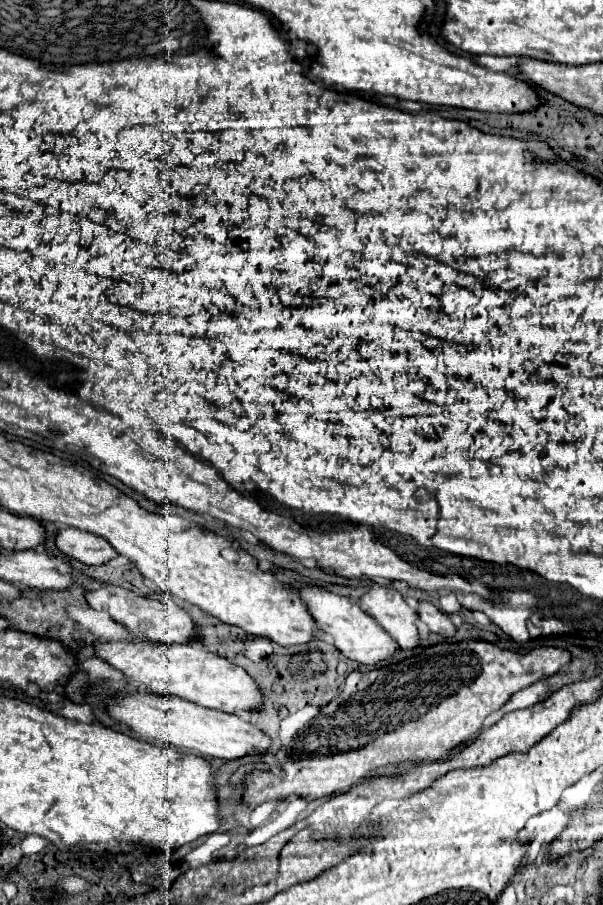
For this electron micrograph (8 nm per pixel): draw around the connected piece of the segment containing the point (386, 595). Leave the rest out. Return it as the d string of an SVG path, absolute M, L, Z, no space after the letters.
M370 586L360 598L360 606L400 644L400 648L416 648L420 644L414 620L418 618L400 592L386 586Z

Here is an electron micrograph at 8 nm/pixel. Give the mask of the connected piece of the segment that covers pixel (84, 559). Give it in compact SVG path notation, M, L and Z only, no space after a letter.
M76 528L58 530L56 548L72 560L78 560L82 564L96 564L96 566L118 556L118 552L114 552L114 548L110 546L110 542Z

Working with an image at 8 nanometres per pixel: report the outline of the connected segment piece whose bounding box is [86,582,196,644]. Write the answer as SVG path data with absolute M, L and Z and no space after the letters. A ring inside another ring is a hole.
M100 582L100 588L96 588L96 590L86 590L86 602L94 610L108 612L112 620L124 624L138 638L148 638L154 642L164 642L164 644L180 644L180 642L186 642L186 640L196 636L192 618L182 608L178 608L174 602L150 600L144 596L138 596L132 590L118 588L118 586L108 584L108 582Z

